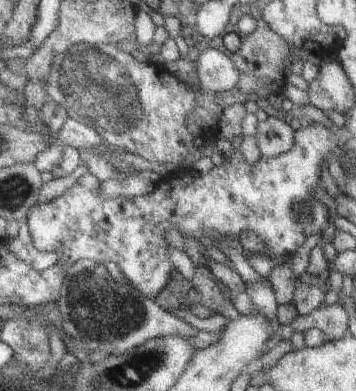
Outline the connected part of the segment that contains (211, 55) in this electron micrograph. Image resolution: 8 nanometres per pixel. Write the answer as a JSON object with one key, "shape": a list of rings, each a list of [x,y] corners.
{"shape":[[[202,49],[196,61],[196,73],[199,88],[214,93],[232,88],[240,77],[240,71],[232,59],[217,49]]]}

